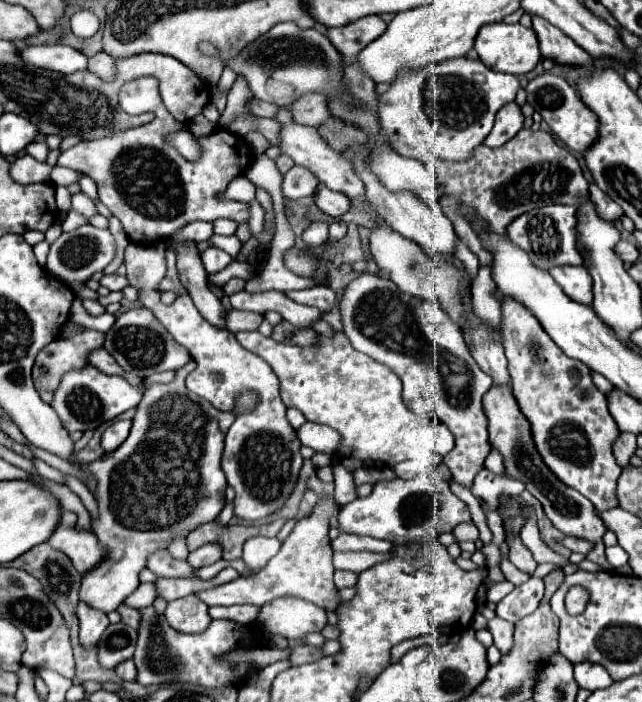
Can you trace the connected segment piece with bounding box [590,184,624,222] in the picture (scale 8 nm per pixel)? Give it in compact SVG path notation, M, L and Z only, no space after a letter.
M596 184L590 186L590 202L596 206L596 212L600 212L600 218L604 218L606 222L618 222L624 214L620 206L612 198L608 198L608 194L604 194Z

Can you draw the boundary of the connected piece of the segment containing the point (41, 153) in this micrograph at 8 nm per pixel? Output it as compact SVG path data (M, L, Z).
M32 142L28 148L26 148L26 152L30 154L30 156L34 156L36 160L40 160L40 162L44 162L46 160L46 156L48 156L48 146L46 146L46 142Z

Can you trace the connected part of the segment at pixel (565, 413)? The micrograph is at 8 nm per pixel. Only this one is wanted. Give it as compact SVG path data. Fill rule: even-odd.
M508 298L502 304L502 334L504 334L504 350L508 358L508 370L510 370L510 386L512 394L520 406L520 412L528 418L532 426L532 440L536 442L536 450L542 456L544 464L556 474L560 482L566 486L578 490L582 496L586 496L598 512L604 512L608 508L616 506L616 478L620 476L622 468L616 464L616 458L612 454L612 440L618 436L618 426L614 418L608 412L606 396L596 390L590 378L590 368L584 366L580 360L568 358L544 332L540 322L516 300Z

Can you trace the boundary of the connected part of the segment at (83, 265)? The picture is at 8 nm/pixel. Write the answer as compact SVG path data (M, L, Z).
M84 224L72 232L62 232L60 238L50 246L46 270L64 284L72 284L76 280L88 280L94 272L102 272L114 260L114 256L116 256L116 242L110 230Z

